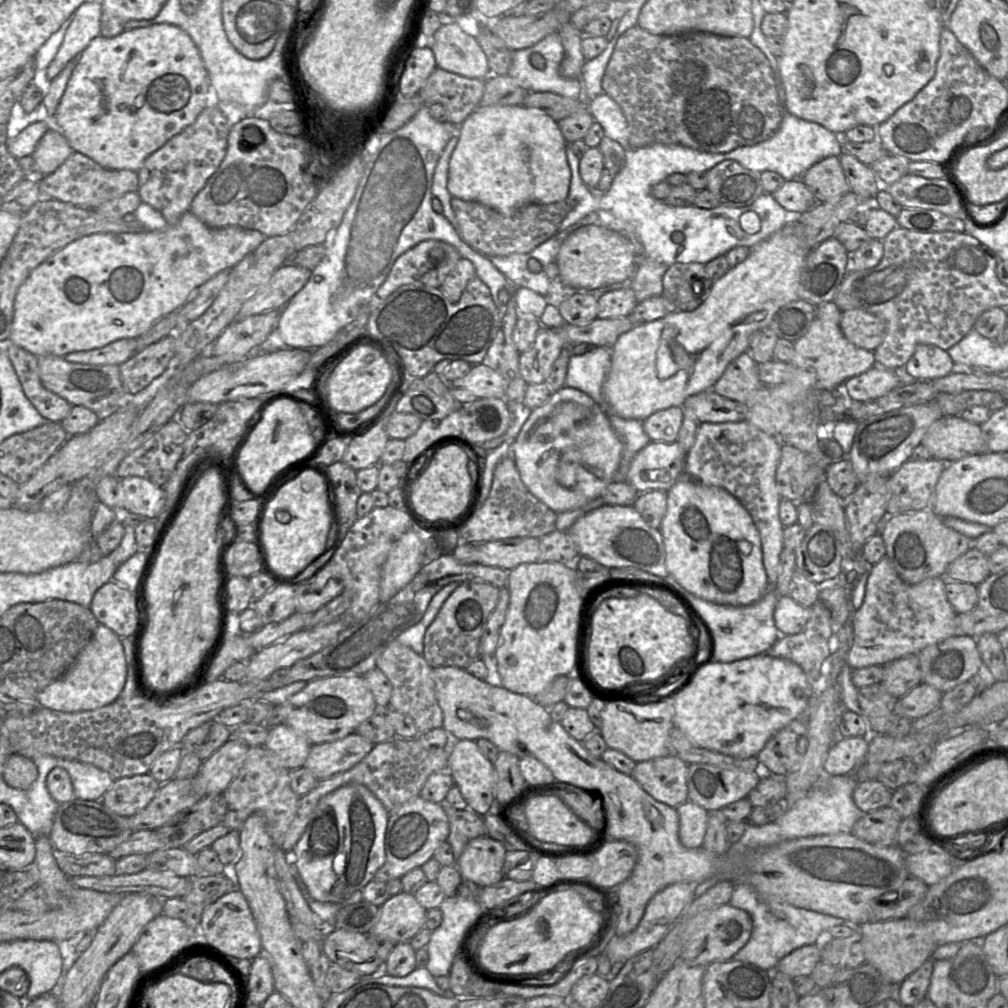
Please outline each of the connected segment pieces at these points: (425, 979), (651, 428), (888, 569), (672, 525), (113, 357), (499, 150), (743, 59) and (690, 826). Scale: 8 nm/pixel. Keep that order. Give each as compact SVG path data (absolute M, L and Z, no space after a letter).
M418 967L410 974L404 977L391 976L385 972L380 972L369 978L362 978L362 980L356 984L358 988L366 985L367 983L380 983L390 986L412 986L418 988L425 988L433 993L446 998L454 998L455 994L450 990L442 990L435 982L435 977L429 972L426 967Z
M683 406L660 410L643 421L643 429L651 442L675 442L684 416L685 410Z
M885 555L872 565L863 604L852 614L853 644L846 662L852 669L886 663L957 634L957 613L948 602L944 577L927 578L917 584L904 582Z
M683 472L667 491L667 510L660 532L669 575L693 595L717 604L748 606L757 602L769 589L759 531L750 513L726 489L703 485Z
M122 338L102 348L72 352L63 358L77 364L121 365L136 352L136 344L136 338Z
M523 105L478 106L463 121L463 123L458 126L458 138L457 146L455 147L449 160L447 180L447 189L453 198L480 203L496 210L505 216L513 215L518 209L527 204L551 204L567 199L571 180L571 171L566 158L567 142L561 133L558 122L544 112L530 109Z
M636 25L619 37L602 79L602 90L622 109L632 148L668 144L706 153L726 153L769 139L784 117L768 59L742 36L708 32L655 35Z
M688 800L677 808L679 815L679 840L689 849L702 847L707 829L709 812Z

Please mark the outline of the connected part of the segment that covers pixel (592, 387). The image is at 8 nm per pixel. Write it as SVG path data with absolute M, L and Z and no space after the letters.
M594 347L582 355L570 355L564 385L589 395L606 412L602 387L611 366L611 348Z

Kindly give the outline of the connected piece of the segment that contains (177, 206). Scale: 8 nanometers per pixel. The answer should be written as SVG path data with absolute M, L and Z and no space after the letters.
M218 106L205 107L191 125L145 159L137 171L141 201L159 211L168 225L175 224L224 159L229 130Z

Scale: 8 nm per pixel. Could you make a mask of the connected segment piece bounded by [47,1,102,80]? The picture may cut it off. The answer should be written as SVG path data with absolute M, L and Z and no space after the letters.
M84 2L72 14L72 21L53 61L47 67L47 76L54 79L72 60L76 60L89 43L100 35L102 6L100 2Z

